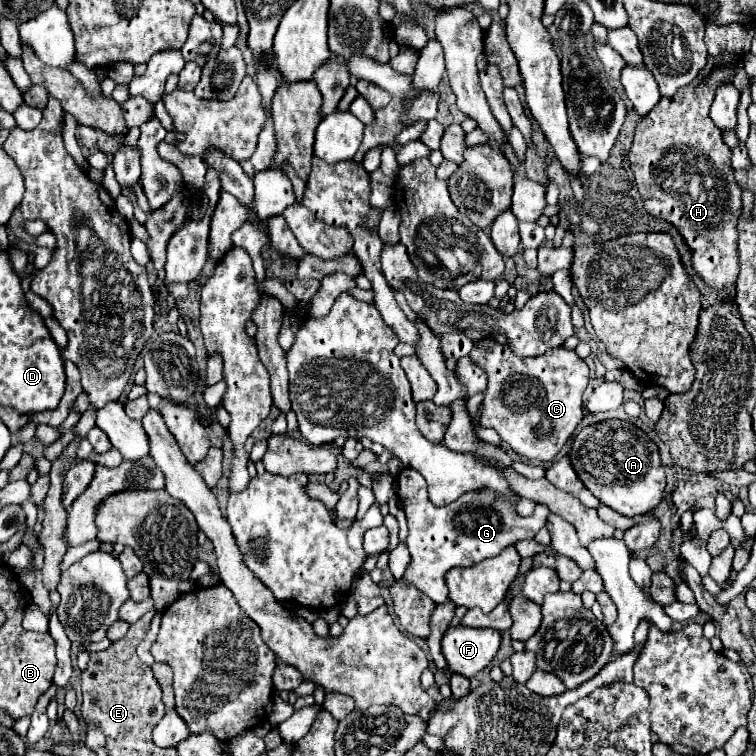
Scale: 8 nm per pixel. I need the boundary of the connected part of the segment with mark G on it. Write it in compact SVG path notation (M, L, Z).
M404 468L398 474L398 498L408 520L406 548L410 552L410 564L402 578L430 596L436 604L442 604L448 598L444 574L450 568L474 566L486 558L498 556L510 544L534 538L536 532L544 528L550 513L548 506L538 504L532 516L522 518L510 504L504 504L500 496L492 496L492 492L468 492L456 502L438 508L428 498L424 478L420 472L412 472L412 468Z

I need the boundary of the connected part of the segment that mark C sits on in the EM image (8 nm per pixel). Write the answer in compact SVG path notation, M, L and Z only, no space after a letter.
M492 338L478 340L470 358L488 374L480 424L484 428L494 428L502 442L518 456L550 462L582 422L582 394L590 380L588 364L580 360L574 350L562 346L552 348L538 358L520 358L508 346L502 346Z

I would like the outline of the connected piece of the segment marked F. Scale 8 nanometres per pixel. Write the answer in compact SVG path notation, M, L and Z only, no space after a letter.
M462 624L450 626L442 636L442 654L448 662L448 670L472 678L496 656L500 640L500 632L468 628Z

